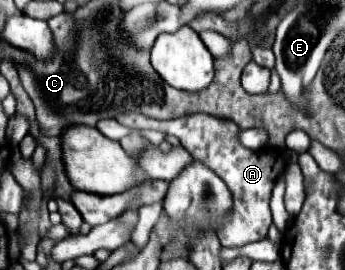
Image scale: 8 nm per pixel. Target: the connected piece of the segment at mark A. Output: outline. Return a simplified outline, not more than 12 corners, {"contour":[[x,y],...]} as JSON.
{"contour":[[213,115],[157,121],[115,117],[131,129],[179,137],[233,193],[217,237],[241,247],[267,237],[281,151],[247,149],[239,127]]}

